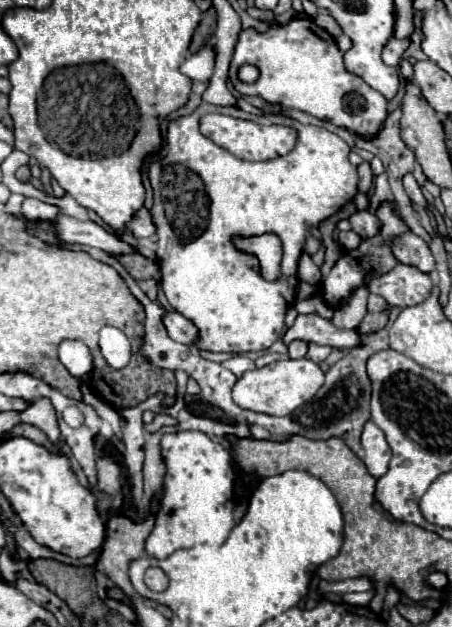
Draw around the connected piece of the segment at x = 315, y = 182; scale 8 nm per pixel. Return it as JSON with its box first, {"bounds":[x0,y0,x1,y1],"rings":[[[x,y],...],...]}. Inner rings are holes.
{"bounds":[148,113,358,353],"rings":[[[200,113],[184,115],[168,123],[166,141],[168,155],[154,161],[148,169],[148,179],[154,191],[154,207],[150,209],[156,235],[158,235],[158,269],[160,285],[168,303],[192,321],[198,329],[196,347],[202,351],[224,351],[224,353],[248,353],[266,351],[284,333],[284,315],[294,305],[298,289],[298,259],[302,255],[306,231],[316,227],[324,219],[332,217],[340,207],[344,207],[358,193],[358,173],[350,165],[350,147],[334,133],[306,125],[300,129],[300,139],[284,157],[250,163],[234,157],[226,149],[214,145],[198,131]],[[204,191],[210,199],[208,225],[204,231]],[[264,233],[274,233],[282,241],[282,263],[280,279],[264,281],[260,275],[258,259],[248,259],[246,253],[234,251],[232,237],[256,237]]]}

